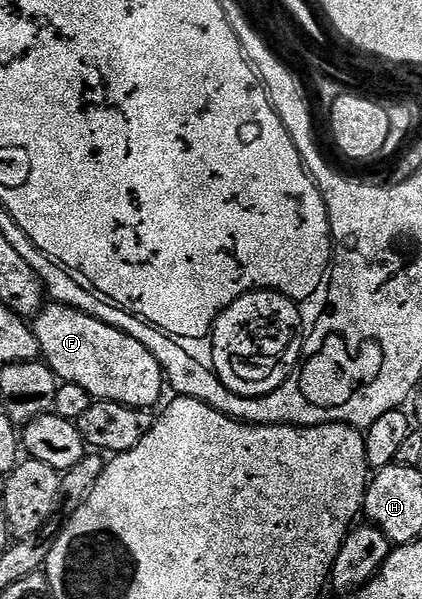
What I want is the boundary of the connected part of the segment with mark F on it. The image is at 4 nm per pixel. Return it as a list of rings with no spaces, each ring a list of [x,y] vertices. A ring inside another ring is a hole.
[[[53,301],[47,302],[33,316],[32,330],[41,358],[59,380],[80,385],[91,400],[150,409],[161,397],[164,388],[161,365],[154,354],[127,331],[108,325],[75,307]]]

